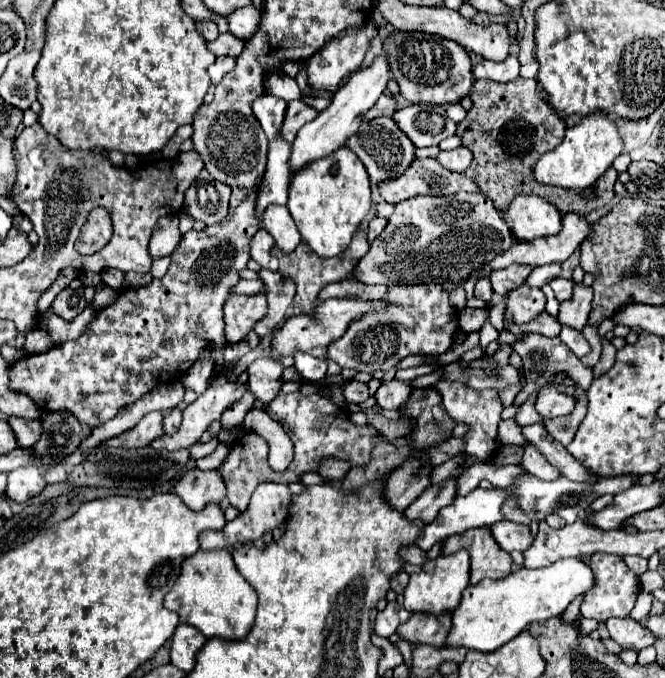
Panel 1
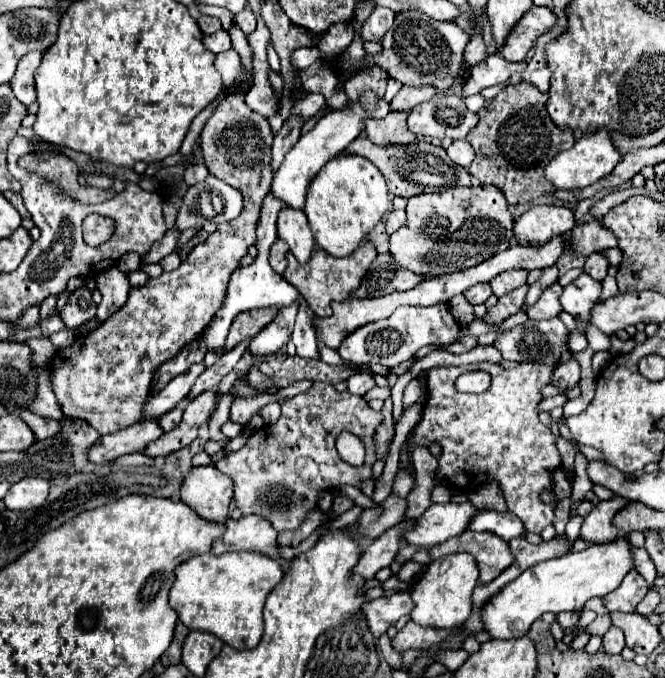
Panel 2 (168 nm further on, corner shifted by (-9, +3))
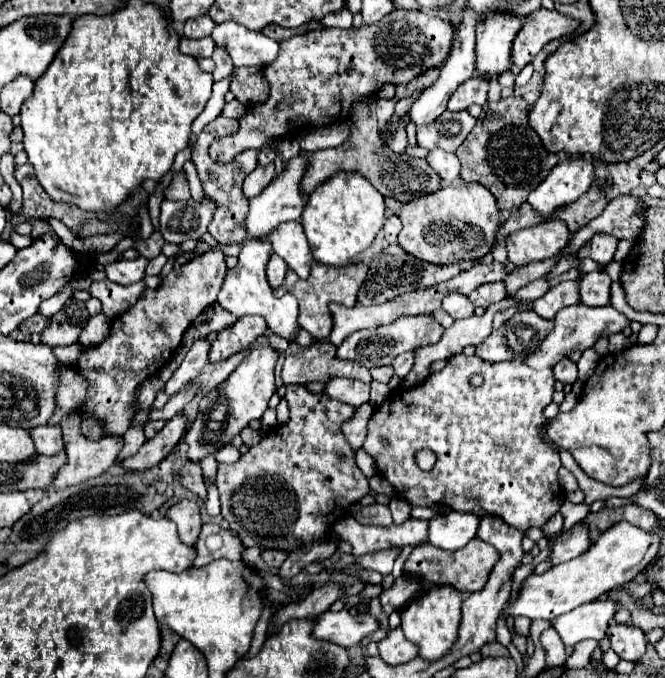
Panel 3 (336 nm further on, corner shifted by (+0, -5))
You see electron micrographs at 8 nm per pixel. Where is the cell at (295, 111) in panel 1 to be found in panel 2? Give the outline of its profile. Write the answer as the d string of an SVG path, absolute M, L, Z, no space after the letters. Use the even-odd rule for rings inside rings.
M291 118L289 122L283 124L281 132L275 136L275 140L273 140L273 158L271 158L271 168L273 168L273 172L281 166L285 154L287 154L287 152L295 146L295 142L299 140L299 136L301 136L301 126L303 126L303 122L301 122L299 118Z

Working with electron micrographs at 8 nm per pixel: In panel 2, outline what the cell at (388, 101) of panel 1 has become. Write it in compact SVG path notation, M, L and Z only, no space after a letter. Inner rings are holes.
M403 86L397 96L391 100L391 110L401 110L401 112L409 112L411 108L415 108L417 104L433 98L437 92L437 88L429 86L419 86L419 88L411 88L411 86Z

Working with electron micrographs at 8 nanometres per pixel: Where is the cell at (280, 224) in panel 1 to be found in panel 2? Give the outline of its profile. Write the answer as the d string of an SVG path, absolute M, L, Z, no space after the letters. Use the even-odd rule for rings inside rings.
M281 208L277 220L277 232L279 238L289 244L289 250L301 264L305 264L311 258L311 252L315 248L315 238L313 232L309 230L307 216L301 210Z

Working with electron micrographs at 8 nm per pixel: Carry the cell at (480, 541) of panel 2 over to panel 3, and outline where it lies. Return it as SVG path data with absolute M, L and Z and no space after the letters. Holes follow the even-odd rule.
M474 538L470 544L466 544L460 550L454 550L454 552L440 550L432 544L420 544L420 546L412 548L408 560L404 562L404 572L412 574L412 576L420 576L420 578L434 582L434 584L450 584L456 590L470 594L470 592L478 592L480 588L484 588L498 558L500 558L498 550L492 548L490 544L482 542L480 538Z

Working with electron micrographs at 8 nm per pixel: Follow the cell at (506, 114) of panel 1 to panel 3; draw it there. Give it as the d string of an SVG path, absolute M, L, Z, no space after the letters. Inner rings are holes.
M502 98L488 102L474 130L456 150L462 162L462 180L486 186L498 200L500 210L516 210L526 202L528 192L540 184L560 162L558 154L544 148L540 136L528 124L530 106L524 98Z

